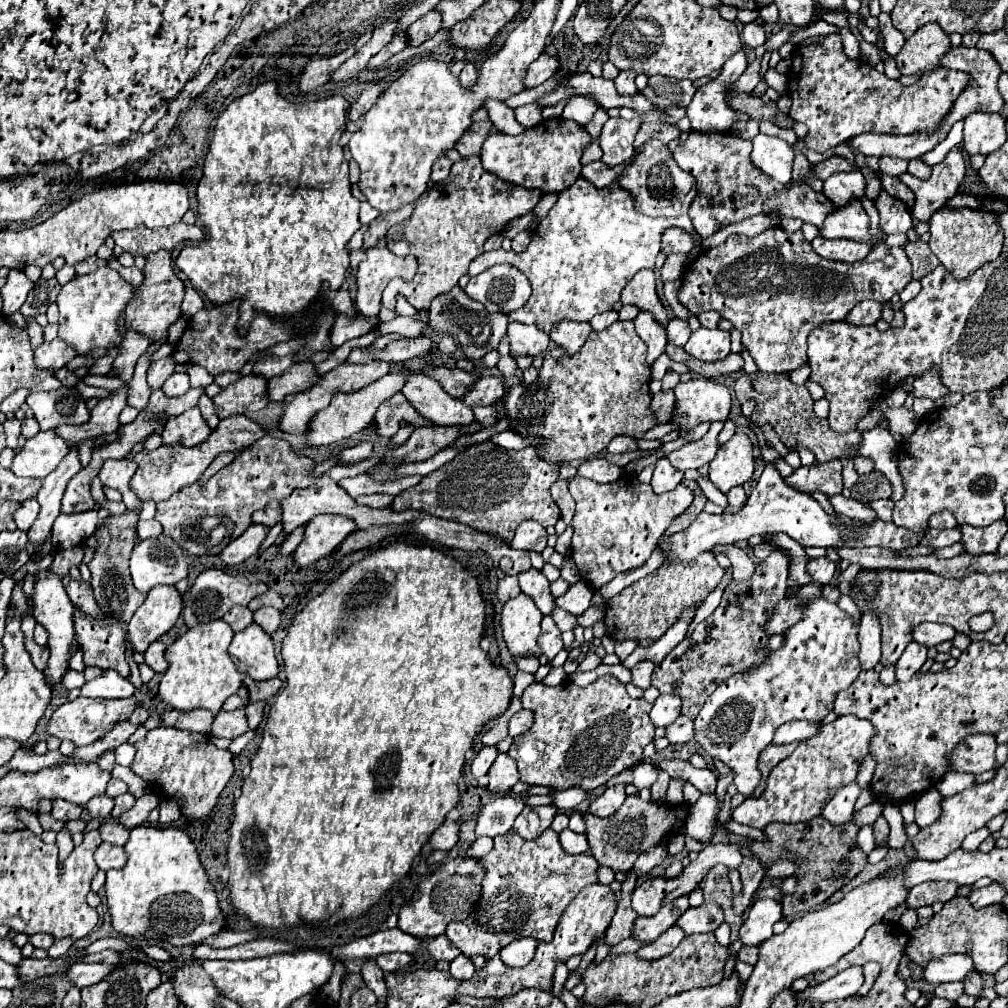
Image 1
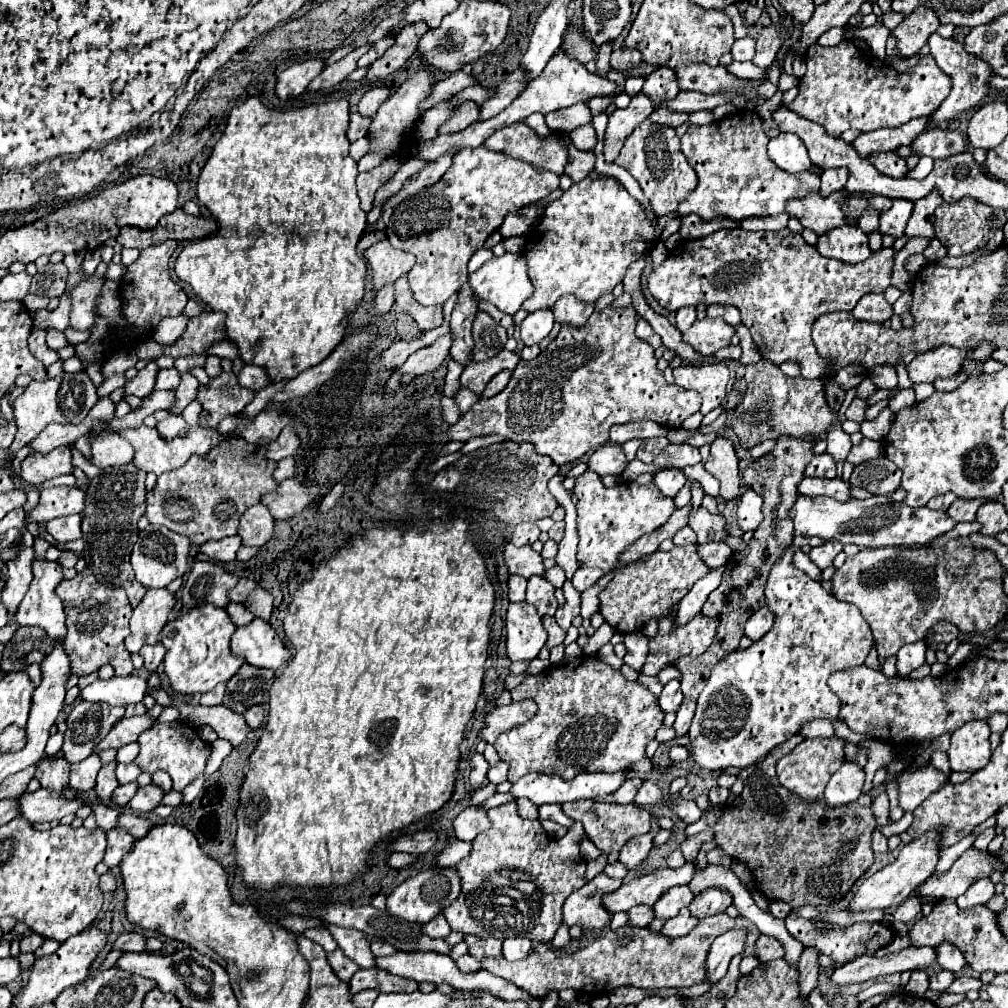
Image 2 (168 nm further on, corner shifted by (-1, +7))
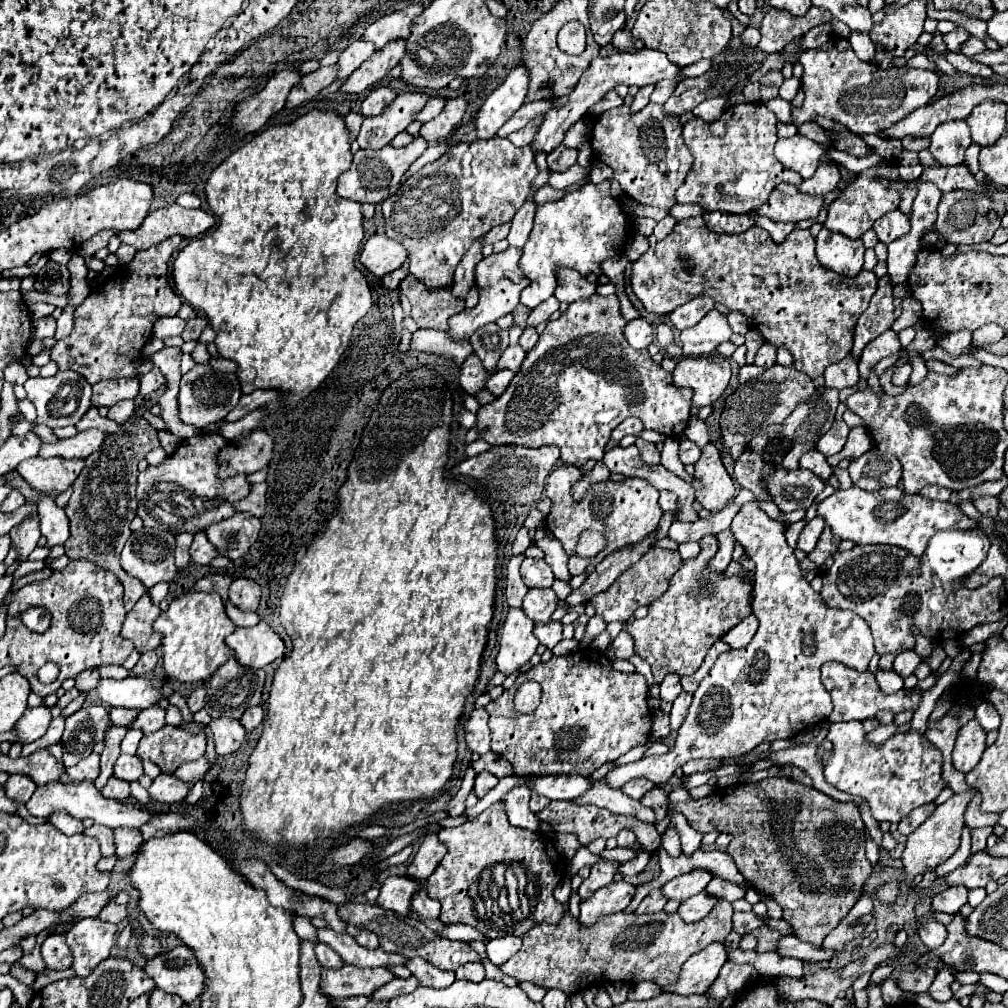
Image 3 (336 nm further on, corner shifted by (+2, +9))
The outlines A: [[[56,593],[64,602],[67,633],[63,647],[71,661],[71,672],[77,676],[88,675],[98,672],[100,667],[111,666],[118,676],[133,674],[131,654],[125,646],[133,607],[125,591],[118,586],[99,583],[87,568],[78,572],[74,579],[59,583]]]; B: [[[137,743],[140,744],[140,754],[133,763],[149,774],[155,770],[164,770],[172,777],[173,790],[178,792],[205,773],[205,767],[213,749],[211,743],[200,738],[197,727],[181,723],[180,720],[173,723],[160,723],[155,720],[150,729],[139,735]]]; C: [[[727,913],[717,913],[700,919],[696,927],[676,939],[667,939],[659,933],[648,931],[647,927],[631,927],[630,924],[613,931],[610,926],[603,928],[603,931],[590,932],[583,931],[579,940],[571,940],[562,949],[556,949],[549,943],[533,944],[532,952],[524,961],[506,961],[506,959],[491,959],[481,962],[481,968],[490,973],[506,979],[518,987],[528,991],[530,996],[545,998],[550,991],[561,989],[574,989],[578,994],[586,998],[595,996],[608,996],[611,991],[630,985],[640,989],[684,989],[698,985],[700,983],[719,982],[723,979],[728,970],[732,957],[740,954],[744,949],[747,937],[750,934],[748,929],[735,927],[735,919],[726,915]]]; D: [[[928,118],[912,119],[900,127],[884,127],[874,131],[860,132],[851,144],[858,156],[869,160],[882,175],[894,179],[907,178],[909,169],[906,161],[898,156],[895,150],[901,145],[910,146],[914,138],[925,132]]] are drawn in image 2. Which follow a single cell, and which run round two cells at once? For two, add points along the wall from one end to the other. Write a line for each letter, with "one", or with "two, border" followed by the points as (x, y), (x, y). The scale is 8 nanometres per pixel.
A: one
B: one
C: two, border (734, 927), (722, 932), (711, 942), (707, 958), (704, 962), (707, 980)
D: two, border (894, 152), (891, 150), (875, 152), (869, 159)

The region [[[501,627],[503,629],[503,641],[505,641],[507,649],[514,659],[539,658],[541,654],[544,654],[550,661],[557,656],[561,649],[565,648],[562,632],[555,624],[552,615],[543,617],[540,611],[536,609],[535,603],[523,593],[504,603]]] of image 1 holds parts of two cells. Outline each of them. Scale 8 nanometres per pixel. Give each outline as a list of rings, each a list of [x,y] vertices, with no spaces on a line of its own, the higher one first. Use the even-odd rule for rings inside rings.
[[[523,593],[504,603],[501,616],[503,641],[514,659],[541,656],[538,637],[542,618],[535,603]]]
[[[552,615],[544,616],[540,622],[540,633],[538,637],[539,647],[542,654],[547,656],[548,660],[553,660],[561,649],[564,649],[562,632],[559,630]]]

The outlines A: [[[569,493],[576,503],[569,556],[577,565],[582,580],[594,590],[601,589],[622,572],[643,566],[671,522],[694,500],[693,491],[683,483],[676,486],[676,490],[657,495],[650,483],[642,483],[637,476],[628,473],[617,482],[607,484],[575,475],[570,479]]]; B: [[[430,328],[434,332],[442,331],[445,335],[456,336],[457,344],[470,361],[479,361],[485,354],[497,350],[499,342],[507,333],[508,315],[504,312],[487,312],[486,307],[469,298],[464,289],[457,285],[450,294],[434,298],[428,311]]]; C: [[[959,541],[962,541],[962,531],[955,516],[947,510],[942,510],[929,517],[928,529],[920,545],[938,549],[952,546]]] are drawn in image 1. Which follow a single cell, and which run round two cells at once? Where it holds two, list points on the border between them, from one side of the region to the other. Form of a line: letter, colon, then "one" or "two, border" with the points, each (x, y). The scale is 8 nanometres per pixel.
A: one
B: one
C: two, border (958, 527), (943, 528), (928, 529)

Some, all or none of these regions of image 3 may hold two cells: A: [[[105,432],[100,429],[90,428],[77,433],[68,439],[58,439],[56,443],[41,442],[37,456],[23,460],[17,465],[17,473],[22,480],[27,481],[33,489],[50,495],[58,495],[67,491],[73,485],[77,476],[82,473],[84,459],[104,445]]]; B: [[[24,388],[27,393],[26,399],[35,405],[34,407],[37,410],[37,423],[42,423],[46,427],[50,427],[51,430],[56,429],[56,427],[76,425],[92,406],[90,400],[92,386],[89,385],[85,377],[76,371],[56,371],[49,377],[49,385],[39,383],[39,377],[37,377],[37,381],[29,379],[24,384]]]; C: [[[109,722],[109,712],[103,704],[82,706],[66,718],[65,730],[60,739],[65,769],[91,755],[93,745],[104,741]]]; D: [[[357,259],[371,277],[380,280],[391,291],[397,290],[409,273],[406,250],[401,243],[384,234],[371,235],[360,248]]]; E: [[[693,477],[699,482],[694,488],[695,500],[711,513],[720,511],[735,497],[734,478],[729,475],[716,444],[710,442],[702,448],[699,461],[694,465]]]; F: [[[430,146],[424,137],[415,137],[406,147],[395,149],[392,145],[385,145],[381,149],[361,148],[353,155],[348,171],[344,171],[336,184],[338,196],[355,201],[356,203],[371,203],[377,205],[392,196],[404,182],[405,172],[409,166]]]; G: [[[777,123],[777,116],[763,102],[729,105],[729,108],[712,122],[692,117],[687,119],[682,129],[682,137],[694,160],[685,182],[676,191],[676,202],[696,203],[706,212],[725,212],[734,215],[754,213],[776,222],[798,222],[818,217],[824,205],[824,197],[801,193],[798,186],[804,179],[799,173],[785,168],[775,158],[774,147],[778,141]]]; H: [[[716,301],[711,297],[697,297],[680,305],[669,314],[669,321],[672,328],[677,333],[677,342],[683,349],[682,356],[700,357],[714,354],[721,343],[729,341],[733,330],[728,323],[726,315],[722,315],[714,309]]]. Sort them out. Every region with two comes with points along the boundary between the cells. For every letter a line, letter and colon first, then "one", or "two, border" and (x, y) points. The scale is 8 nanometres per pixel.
A: two, border (37, 456), (43, 458), (60, 456), (83, 459)
B: one
C: one
D: two, border (406, 261), (398, 268), (386, 274), (381, 280)
E: one
F: one
G: two, border (797, 186), (788, 182), (780, 182), (754, 212)
H: two, border (713, 309), (693, 326), (689, 326), (677, 333)

